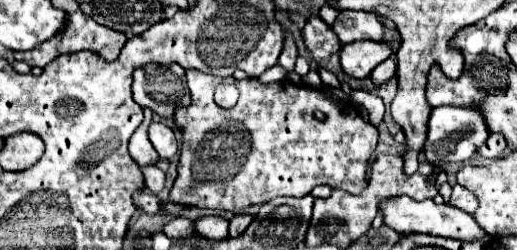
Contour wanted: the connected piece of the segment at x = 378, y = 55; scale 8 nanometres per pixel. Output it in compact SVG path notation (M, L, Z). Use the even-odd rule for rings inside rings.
M357 40L351 44L343 44L341 50L341 66L351 78L367 78L371 70L387 60L393 54L393 46L389 42L373 42L373 40Z

